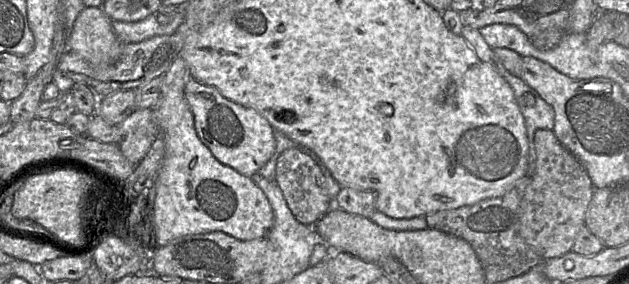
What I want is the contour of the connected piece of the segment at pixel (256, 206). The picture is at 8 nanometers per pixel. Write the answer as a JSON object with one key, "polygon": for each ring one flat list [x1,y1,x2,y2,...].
{"polygon":[[177,57,169,70,162,76,163,83,159,103,153,108,158,126,158,136,164,140,165,155,162,168,156,180,156,196,153,209,147,216,147,243,165,246,171,241,196,234,206,234,214,231,223,232,241,241,265,238,274,222,272,207,256,183,233,168,220,163,199,139,194,116,185,99,185,83,189,71,185,61]]}

